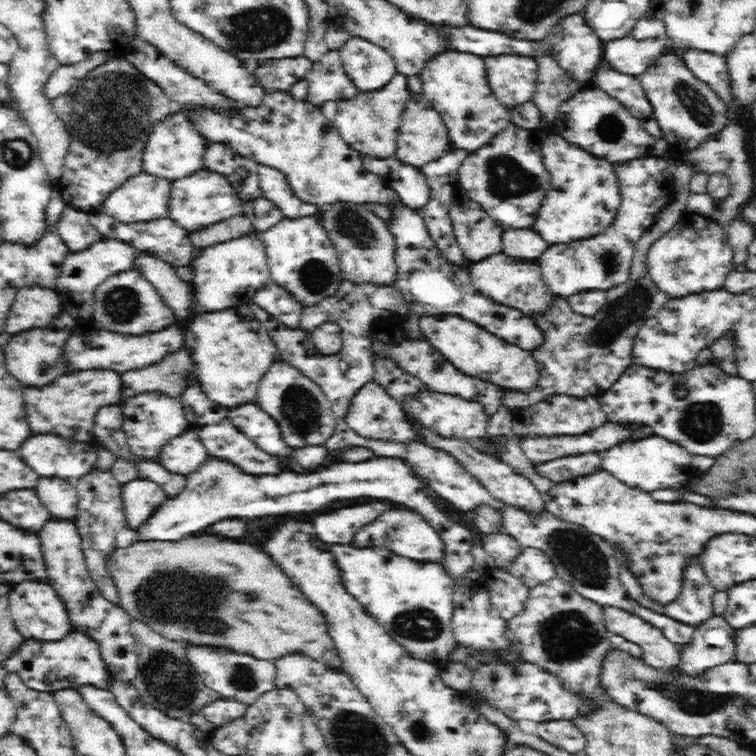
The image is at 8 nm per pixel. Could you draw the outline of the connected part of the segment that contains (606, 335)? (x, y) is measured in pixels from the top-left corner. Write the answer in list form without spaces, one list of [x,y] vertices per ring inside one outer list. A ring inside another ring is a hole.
[[[648,276],[640,280],[628,280],[628,283],[606,291],[606,295],[606,304],[594,317],[573,312],[567,300],[558,296],[554,309],[548,315],[532,317],[545,335],[544,345],[532,351],[540,365],[540,382],[528,394],[505,390],[503,405],[519,410],[539,404],[552,395],[564,394],[576,398],[598,396],[618,380],[633,363],[632,344],[639,328],[646,320],[656,316],[672,298]]]

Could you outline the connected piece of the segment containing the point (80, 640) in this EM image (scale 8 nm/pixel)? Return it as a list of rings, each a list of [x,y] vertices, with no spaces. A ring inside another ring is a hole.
[[[70,631],[62,640],[43,641],[27,639],[18,654],[3,661],[8,672],[16,672],[28,688],[37,691],[54,692],[63,688],[77,689],[83,684],[109,688],[107,668],[100,654],[98,641],[88,631]]]

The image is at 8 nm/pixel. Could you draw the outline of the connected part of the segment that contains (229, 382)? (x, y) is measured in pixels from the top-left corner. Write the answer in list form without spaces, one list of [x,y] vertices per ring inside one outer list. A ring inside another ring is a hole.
[[[242,305],[234,310],[210,312],[188,324],[186,340],[188,346],[194,346],[194,362],[196,362],[196,381],[204,390],[204,394],[220,407],[239,407],[254,403],[260,380],[277,354],[277,347],[268,332],[264,330],[264,346],[262,346],[262,330],[256,315],[250,307]]]

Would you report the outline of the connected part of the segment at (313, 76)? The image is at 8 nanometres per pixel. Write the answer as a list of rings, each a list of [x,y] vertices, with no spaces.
[[[329,51],[320,60],[314,61],[306,78],[306,99],[316,106],[320,106],[325,100],[350,100],[360,93],[343,70],[337,51]]]

